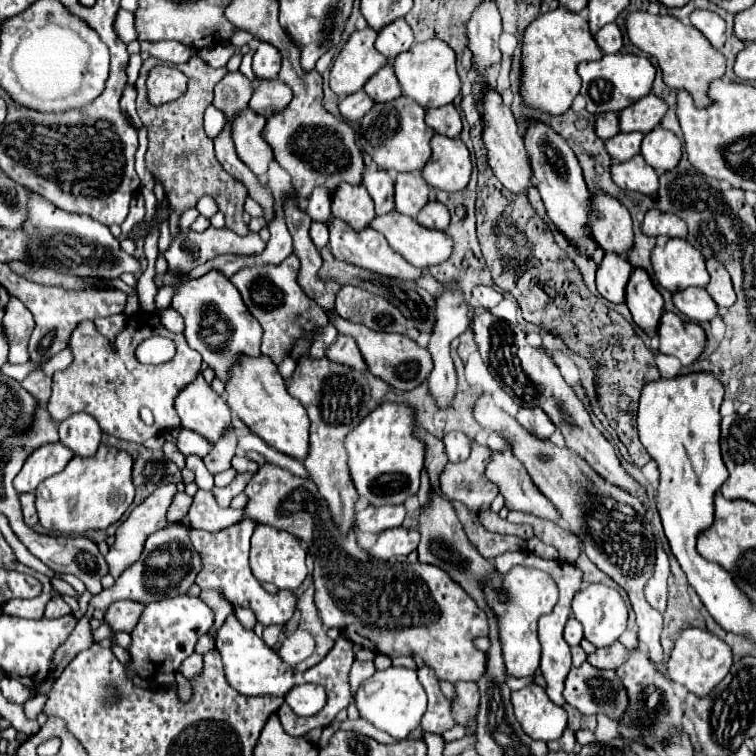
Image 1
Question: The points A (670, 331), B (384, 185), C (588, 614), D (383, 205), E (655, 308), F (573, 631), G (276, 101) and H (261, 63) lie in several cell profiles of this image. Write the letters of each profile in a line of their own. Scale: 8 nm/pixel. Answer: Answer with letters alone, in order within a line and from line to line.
A
B D
C
E
F
G
H

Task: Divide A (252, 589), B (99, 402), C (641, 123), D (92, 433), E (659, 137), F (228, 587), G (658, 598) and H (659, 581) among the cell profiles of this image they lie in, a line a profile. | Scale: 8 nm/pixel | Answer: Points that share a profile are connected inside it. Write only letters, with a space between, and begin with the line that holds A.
A F
B
C
D
E
G H

